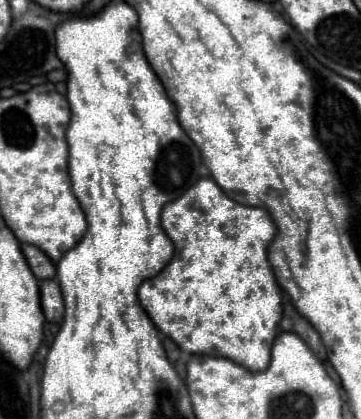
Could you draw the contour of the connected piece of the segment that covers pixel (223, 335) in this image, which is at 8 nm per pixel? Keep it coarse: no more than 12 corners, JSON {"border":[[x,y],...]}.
{"border":[[201,178],[139,286],[183,352],[265,370],[283,314],[269,212]]}

